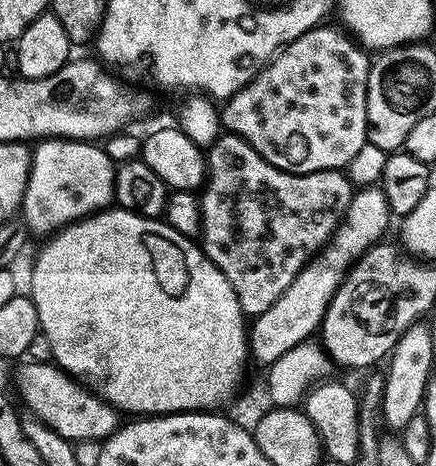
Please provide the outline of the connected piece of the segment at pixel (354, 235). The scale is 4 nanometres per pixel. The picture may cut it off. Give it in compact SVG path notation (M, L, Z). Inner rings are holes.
M373 184L361 187L352 195L351 204L343 220L336 227L327 245L304 266L302 272L266 310L257 315L249 327L249 353L251 359L269 366L277 362L292 347L307 341L321 327L332 299L343 283L348 271L371 246L385 236L390 220L391 208L385 198L383 187Z

